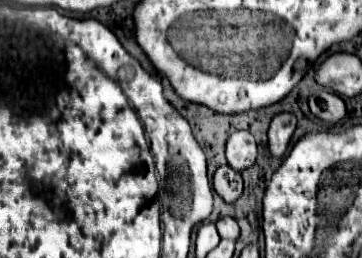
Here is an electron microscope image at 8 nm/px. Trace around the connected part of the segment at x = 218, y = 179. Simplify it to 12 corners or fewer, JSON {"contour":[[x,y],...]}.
{"contour":[[228,165],[216,169],[212,185],[226,203],[242,195],[242,177]]}

